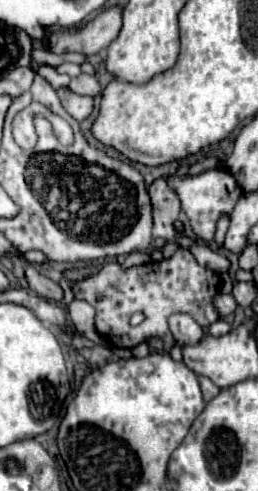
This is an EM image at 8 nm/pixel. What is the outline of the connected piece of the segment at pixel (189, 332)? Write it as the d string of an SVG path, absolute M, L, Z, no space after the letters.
M172 314L170 316L170 332L176 340L176 346L182 348L182 344L198 344L198 340L204 338L202 328L186 314Z

